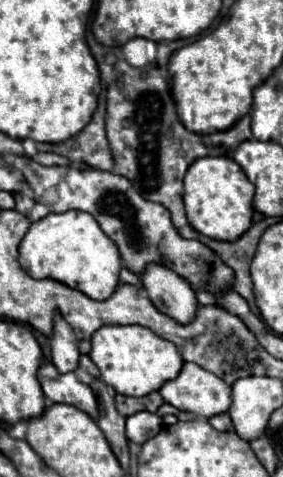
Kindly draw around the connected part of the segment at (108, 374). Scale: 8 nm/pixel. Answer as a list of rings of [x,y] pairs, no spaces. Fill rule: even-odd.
[[[101,326],[91,336],[91,360],[101,372],[101,380],[125,396],[147,396],[159,390],[165,382],[177,378],[183,368],[183,358],[173,342],[157,336],[153,330],[143,326]]]

